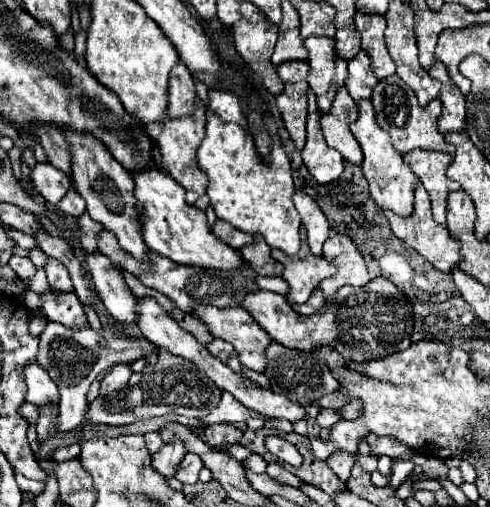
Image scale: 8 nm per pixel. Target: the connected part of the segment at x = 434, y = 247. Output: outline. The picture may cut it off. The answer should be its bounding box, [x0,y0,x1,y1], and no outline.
[384,187,460,273]

